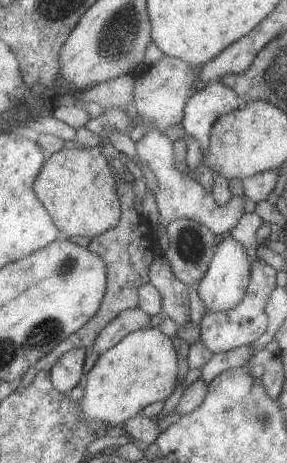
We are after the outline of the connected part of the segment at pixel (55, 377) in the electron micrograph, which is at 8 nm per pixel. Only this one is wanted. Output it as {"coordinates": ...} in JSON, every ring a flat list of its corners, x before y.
{"coordinates":[[82,348,70,350,54,364,49,372,57,390,69,394,79,383,84,382,82,375,84,375,84,360,87,353]]}

